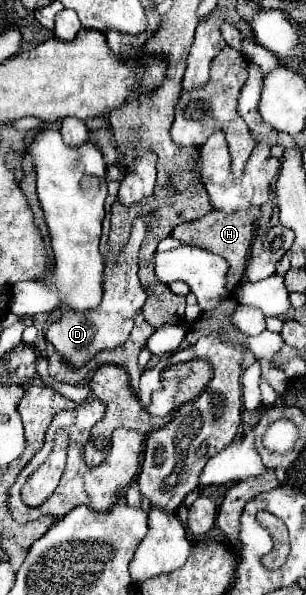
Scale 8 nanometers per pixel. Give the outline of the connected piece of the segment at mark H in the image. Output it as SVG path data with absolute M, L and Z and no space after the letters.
M248 208L248 210L238 210L236 214L224 214L222 210L212 210L206 216L192 220L192 222L184 222L180 226L176 226L172 230L172 238L180 240L182 244L196 244L204 250L210 250L218 256L222 256L230 268L228 268L228 282L226 282L226 290L232 292L236 288L236 284L242 280L244 268L246 268L246 260L248 260L248 248L252 244L254 238L254 224L260 216L260 208Z

